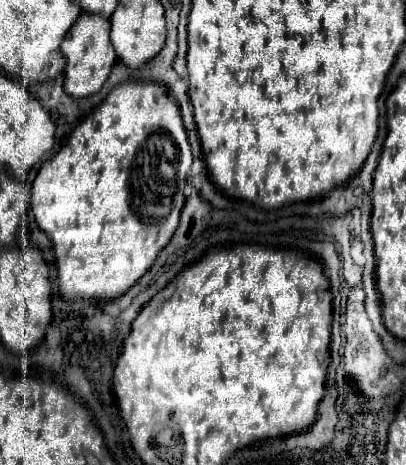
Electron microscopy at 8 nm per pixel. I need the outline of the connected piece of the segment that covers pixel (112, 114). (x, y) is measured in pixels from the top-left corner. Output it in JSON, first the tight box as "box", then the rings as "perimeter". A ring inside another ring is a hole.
{"box":[30,81,192,299],"perimeter":[[[128,81],[124,85],[114,87],[108,93],[108,97],[96,109],[92,109],[92,113],[88,117],[84,117],[78,123],[78,127],[74,129],[74,133],[70,135],[66,145],[62,145],[60,151],[40,167],[40,171],[32,183],[32,189],[30,189],[32,217],[36,219],[36,225],[50,237],[50,241],[54,245],[54,257],[56,257],[56,265],[58,265],[58,283],[60,283],[60,293],[64,297],[68,297],[68,299],[118,297],[118,295],[126,293],[152,267],[160,249],[168,245],[168,241],[172,239],[172,235],[178,227],[180,211],[182,211],[184,199],[186,199],[184,191],[186,191],[186,179],[188,179],[190,165],[192,165],[192,149],[190,149],[188,137],[186,137],[186,127],[182,123],[178,103],[166,91],[166,87],[156,81]]]}

